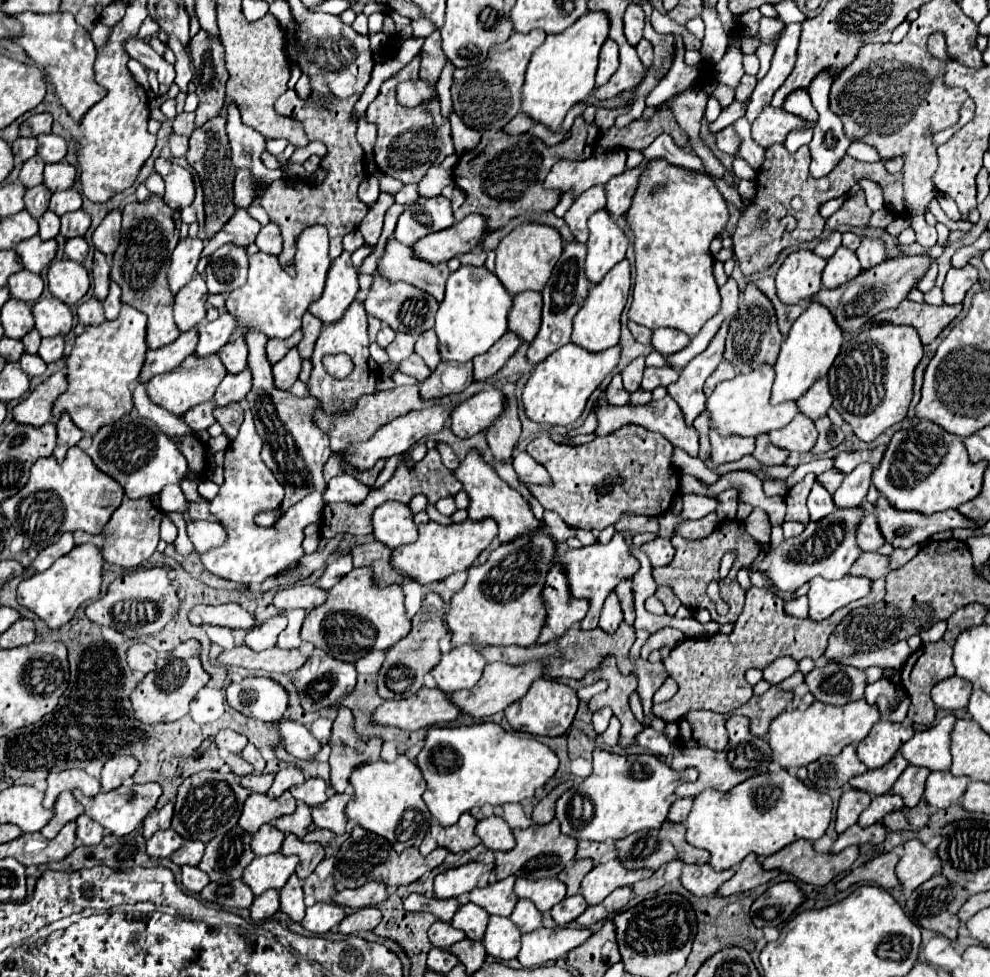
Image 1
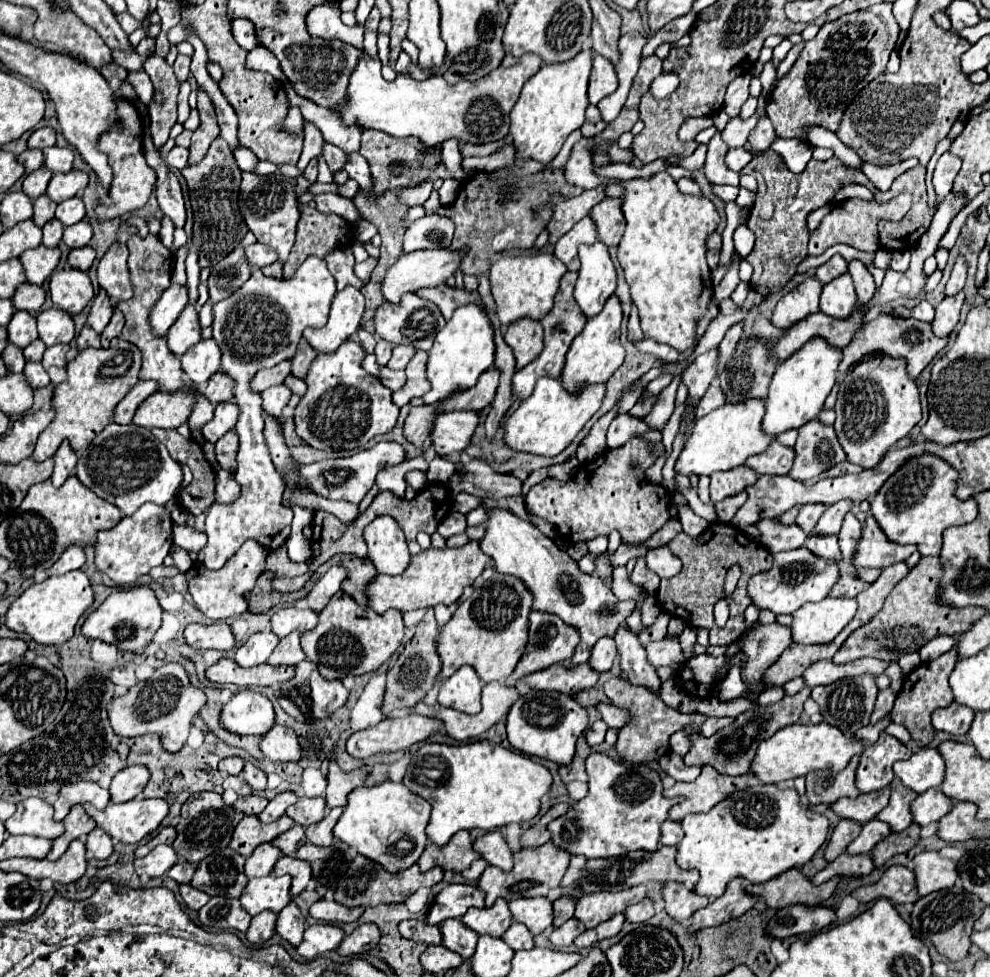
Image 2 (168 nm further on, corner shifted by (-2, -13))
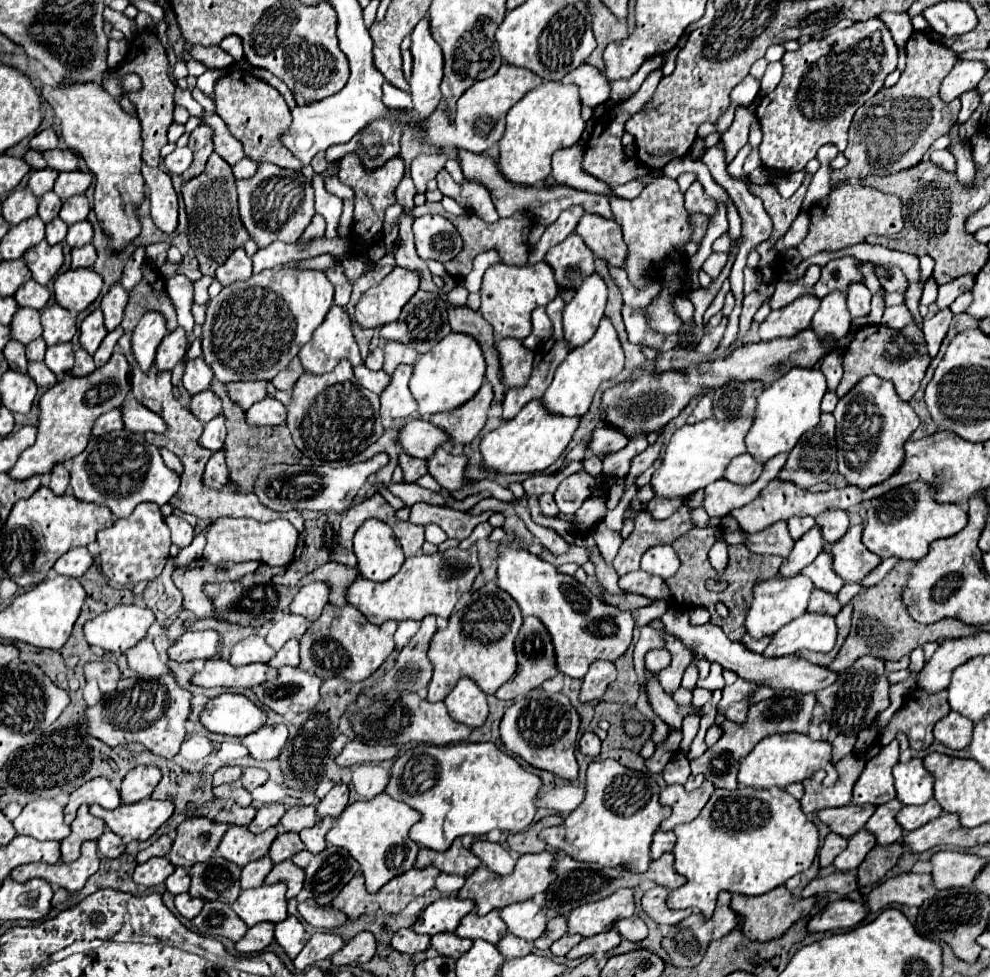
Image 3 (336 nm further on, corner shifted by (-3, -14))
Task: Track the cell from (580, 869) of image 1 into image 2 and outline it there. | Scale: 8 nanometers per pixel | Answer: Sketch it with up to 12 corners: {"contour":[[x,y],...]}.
{"contour":[[573,896],[553,902],[555,926],[565,924],[575,910]]}

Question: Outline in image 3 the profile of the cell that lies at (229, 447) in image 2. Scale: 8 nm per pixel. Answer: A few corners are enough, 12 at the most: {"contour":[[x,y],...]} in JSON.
{"contour":[[224,451],[210,457],[202,479],[220,491],[228,481]]}

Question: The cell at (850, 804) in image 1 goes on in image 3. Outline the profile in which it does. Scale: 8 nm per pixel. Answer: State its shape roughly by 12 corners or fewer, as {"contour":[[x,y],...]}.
{"contour":[[828,833],[818,853],[820,867],[846,849],[844,837]]}

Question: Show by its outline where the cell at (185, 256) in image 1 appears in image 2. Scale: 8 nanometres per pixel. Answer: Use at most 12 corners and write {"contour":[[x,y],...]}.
{"contour":[[171,282],[153,306],[149,322],[165,336],[189,302],[189,288]]}

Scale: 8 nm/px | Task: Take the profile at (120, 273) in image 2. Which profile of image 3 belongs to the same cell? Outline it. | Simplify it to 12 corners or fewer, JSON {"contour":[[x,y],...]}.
{"contour":[[120,283],[102,297],[106,331],[114,331],[128,303]]}

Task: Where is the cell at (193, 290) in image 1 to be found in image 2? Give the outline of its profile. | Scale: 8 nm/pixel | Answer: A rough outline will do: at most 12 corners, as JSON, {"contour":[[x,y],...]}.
{"contour":[[187,304],[167,332],[173,354],[183,356],[201,340],[197,308]]}

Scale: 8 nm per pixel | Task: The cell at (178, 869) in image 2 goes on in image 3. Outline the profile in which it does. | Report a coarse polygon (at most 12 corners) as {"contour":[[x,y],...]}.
{"contour":[[182,867],[166,879],[172,895],[184,893],[190,887],[188,871]]}

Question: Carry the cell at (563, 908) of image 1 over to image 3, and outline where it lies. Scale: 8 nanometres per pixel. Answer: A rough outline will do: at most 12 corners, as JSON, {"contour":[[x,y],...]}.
{"contour":[[564,935],[550,951],[564,957],[574,945],[582,941],[580,935]]}

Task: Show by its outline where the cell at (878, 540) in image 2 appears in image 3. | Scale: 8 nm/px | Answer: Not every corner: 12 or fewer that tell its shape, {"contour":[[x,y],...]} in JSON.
{"contour":[[862,525],[824,543],[846,583],[864,579],[880,561],[860,543]]}

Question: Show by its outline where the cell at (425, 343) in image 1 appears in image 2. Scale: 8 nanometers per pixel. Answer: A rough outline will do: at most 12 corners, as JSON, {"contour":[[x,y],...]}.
{"contour":[[417,350],[405,368],[407,384],[393,392],[393,402],[405,406],[413,396],[431,390],[427,352]]}

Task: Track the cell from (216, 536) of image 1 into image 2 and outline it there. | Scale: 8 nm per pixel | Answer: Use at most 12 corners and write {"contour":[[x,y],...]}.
{"contour":[[173,526],[173,542],[189,552],[207,546],[207,534],[191,526]]}

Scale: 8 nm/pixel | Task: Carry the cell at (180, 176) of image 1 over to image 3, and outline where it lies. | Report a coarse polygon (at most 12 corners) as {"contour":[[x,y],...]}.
{"contour":[[148,167],[152,219],[170,235],[178,225],[178,197],[170,175]]}

